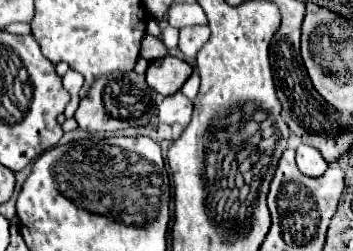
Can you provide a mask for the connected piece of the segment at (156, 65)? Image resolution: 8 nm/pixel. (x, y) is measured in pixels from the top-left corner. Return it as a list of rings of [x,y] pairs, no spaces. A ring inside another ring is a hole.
[[[160,57],[150,61],[146,69],[146,83],[160,95],[174,95],[180,91],[184,81],[190,77],[192,65],[186,61],[180,61],[176,57]]]

